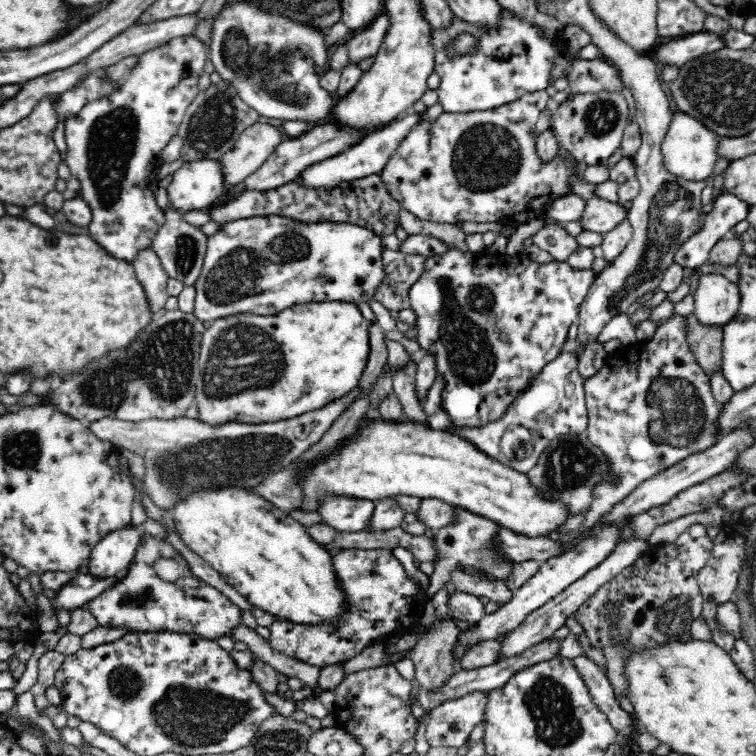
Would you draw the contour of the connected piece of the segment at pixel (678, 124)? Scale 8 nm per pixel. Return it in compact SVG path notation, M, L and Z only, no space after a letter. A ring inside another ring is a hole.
M674 110L672 122L668 126L668 132L662 140L662 159L664 167L670 173L683 178L683 182L698 182L710 177L719 156L717 155L718 141L720 140L713 130L706 128L699 120L682 111Z

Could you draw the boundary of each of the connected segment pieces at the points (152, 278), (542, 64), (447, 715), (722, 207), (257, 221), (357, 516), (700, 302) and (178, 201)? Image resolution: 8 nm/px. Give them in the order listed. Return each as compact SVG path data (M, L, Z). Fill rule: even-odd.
M152 246L143 249L136 259L131 263L135 269L136 276L146 293L149 309L154 316L165 311L167 293L168 273L164 271L162 262L154 253Z
M501 10L495 27L476 27L454 15L442 28L432 29L430 44L433 46L436 72L441 78L437 88L443 112L474 112L498 108L518 100L526 93L551 90L550 72L558 54L568 51L562 35L548 39L542 25L532 25L524 17ZM460 33L478 37L478 48L468 54L447 56L445 50Z
M470 692L462 698L446 700L435 707L429 712L425 724L425 738L429 747L462 747L477 724L485 720L488 704L487 692Z
M724 189L714 200L712 212L704 216L704 226L686 239L674 256L674 263L684 270L693 270L709 261L709 255L716 243L726 236L736 224L748 218L750 207Z
M254 216L245 220L237 219L224 225L224 228L218 230L214 236L207 238L206 256L204 256L203 270L200 272L198 280L193 284L195 288L195 305L193 312L200 321L214 321L220 318L226 318L233 314L250 312L254 315L270 316L278 314L282 309L288 308L296 303L305 303L308 301L346 301L347 303L360 304L360 302L369 302L373 298L378 285L382 282L384 276L384 265L382 265L382 246L381 236L374 232L348 224L346 222L320 222L320 223L302 223L292 218L283 218L282 216Z
M326 495L317 508L324 523L342 532L367 530L374 501L366 498Z
M718 273L702 275L693 297L699 324L721 328L734 318L741 301L739 286Z
M205 158L185 162L174 172L171 184L166 190L172 207L179 214L186 214L186 212L202 211L212 207L222 194L224 183L224 171L222 171L219 159Z

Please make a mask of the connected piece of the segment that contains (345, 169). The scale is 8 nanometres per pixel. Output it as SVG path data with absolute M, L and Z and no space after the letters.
M409 111L403 116L393 121L388 126L383 127L378 131L374 131L373 134L366 136L360 142L352 145L349 149L344 152L338 153L332 158L322 160L318 164L312 164L308 166L298 179L296 180L299 186L304 186L305 188L334 188L344 181L356 180L357 178L364 178L370 176L371 174L380 174L382 169L390 156L396 152L398 144L408 136L408 132L425 118L425 114L416 113Z

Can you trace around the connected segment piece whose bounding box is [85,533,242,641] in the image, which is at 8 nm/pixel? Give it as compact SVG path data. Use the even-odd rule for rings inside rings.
M142 533L134 560L127 570L128 573L120 582L106 588L100 596L86 604L85 608L95 616L98 626L114 628L126 626L132 633L146 631L194 633L216 641L224 635L231 638L231 632L242 623L242 609L217 588L212 588L194 576L184 557L162 538ZM162 557L173 558L181 565L182 576L174 582L162 581L154 569L154 564Z

